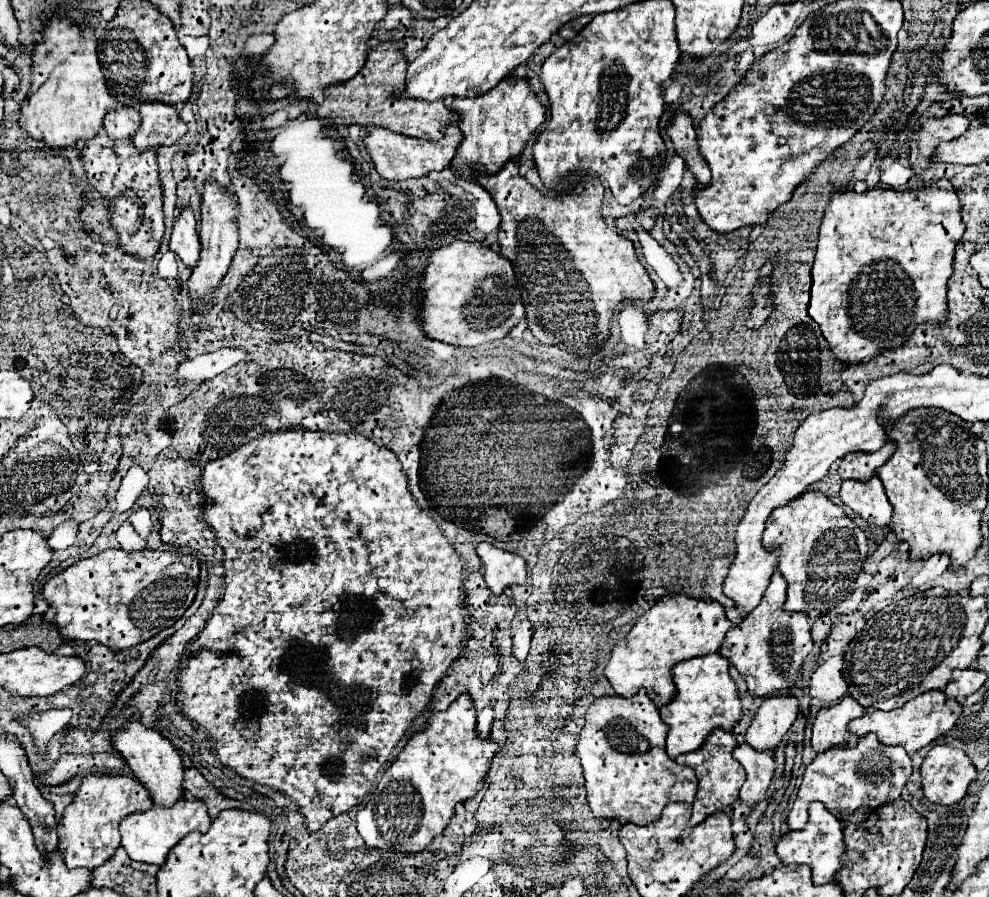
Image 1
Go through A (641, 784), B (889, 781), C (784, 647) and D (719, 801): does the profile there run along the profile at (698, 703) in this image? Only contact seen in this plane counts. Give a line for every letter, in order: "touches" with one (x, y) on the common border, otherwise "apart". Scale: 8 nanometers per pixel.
A: touches (666, 734)
B: apart
C: touches (724, 657)
D: touches (704, 741)

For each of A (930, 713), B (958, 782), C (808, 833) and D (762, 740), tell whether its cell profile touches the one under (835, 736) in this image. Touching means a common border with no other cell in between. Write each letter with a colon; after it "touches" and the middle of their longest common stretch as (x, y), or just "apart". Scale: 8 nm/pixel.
A: touches (850, 721)
B: apart
C: apart
D: apart

